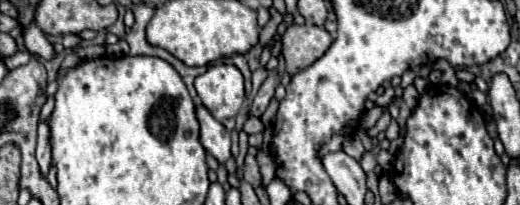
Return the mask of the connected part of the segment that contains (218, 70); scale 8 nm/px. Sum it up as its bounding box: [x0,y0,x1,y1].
[195,65,245,121]

